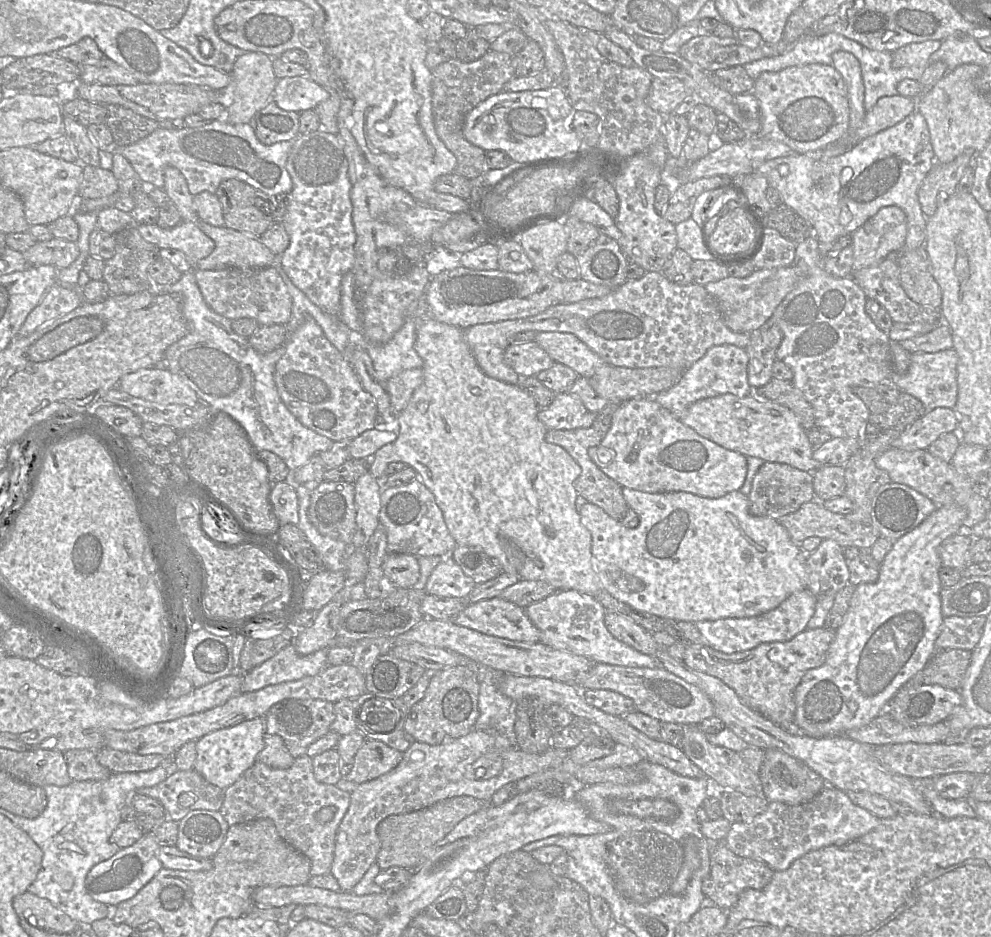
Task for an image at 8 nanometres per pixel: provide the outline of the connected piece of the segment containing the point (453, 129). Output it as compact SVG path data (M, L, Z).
M489 49L474 62L465 63L457 58L446 61L432 70L432 112L436 134L457 159L455 173L471 180L484 174L485 151L470 142L463 135L467 114L478 104L504 89L513 77L514 55Z

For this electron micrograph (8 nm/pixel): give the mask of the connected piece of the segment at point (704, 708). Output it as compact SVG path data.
M597 663L578 676L574 683L581 690L605 689L628 697L637 711L660 722L681 725L698 725L702 720L715 715L714 705L698 687L670 673L664 667L626 667Z

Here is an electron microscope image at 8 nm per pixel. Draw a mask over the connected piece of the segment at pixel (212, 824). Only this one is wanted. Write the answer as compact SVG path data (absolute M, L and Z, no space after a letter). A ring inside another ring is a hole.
M195 810L178 822L175 846L190 855L212 859L224 843L228 829L219 811Z

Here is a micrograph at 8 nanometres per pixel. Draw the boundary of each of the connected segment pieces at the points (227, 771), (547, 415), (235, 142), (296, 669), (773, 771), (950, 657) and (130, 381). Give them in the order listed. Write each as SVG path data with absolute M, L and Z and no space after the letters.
M263 717L210 732L195 741L197 757L194 769L206 781L225 790L255 764L264 747L264 736L265 721Z
M566 391L556 393L551 403L539 410L538 418L547 429L568 430L582 427L582 417L586 412L587 409L582 400L578 396Z
M223 118L199 127L158 127L139 141L128 146L113 146L111 151L123 155L135 170L138 181L147 187L163 189L164 169L172 166L182 173L193 196L203 191L215 194L223 180L232 178L275 196L292 190L292 179L286 168L292 145L293 141L265 145L256 137L252 123L231 124Z
M291 643L272 658L245 673L241 693L314 676L329 666L327 660L328 650L329 648L324 648L302 656L297 653Z
M765 749L759 777L769 802L800 805L812 800L828 784L805 763L778 749Z
M948 649L936 651L922 670L922 684L937 684L959 689L970 665L972 651Z
M164 365L126 374L115 387L134 397L160 404L194 405L199 400L196 392Z

